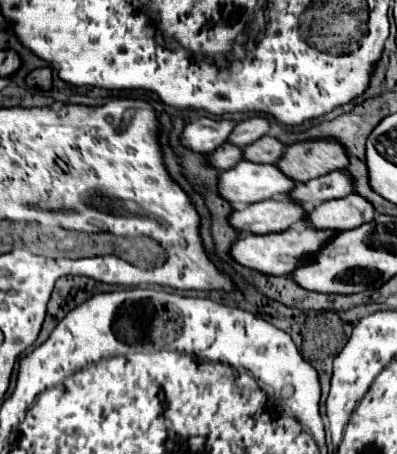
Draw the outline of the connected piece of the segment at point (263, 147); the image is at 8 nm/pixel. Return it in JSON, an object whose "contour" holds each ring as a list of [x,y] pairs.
{"contour":[[[265,135],[257,139],[257,143],[247,145],[243,157],[257,163],[277,163],[283,157],[283,153],[285,153],[285,145],[279,143],[279,139]]]}

